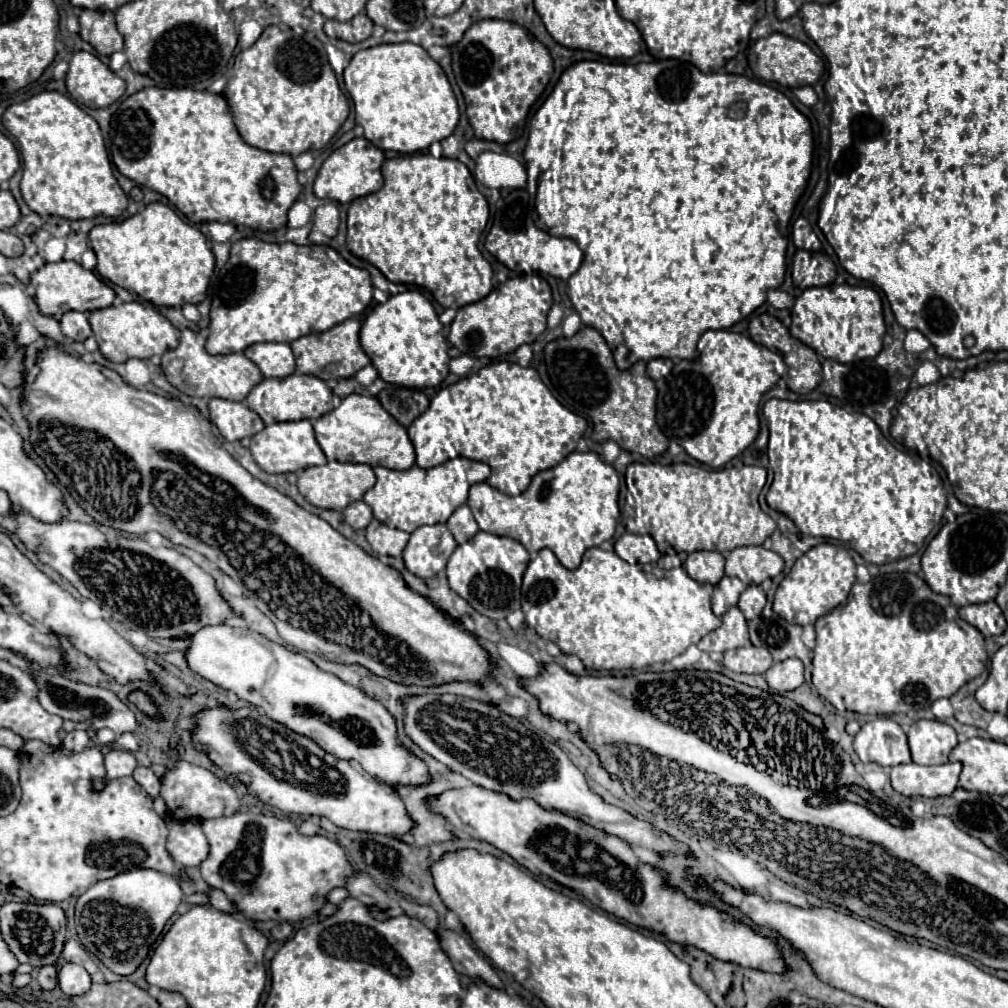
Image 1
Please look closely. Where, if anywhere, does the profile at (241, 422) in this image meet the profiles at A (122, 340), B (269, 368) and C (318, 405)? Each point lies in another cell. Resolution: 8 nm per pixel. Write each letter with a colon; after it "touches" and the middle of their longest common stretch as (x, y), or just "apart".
A: apart
B: apart
C: touches (255, 412)

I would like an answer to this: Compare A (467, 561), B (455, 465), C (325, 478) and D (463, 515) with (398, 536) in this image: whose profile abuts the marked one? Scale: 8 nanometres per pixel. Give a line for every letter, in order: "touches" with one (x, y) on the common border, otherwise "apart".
A: apart
B: touches (391, 526)
C: apart
D: apart

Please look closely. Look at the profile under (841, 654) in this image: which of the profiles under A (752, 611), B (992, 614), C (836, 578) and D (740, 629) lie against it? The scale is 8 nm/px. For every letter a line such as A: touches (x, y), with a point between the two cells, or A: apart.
A: apart
B: touches (971, 624)
C: touches (838, 604)
D: apart

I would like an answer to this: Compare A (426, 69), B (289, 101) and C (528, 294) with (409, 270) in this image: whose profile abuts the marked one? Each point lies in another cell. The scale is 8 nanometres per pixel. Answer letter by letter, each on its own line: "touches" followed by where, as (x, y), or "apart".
A: touches (414, 153)
B: apart
C: touches (477, 300)

